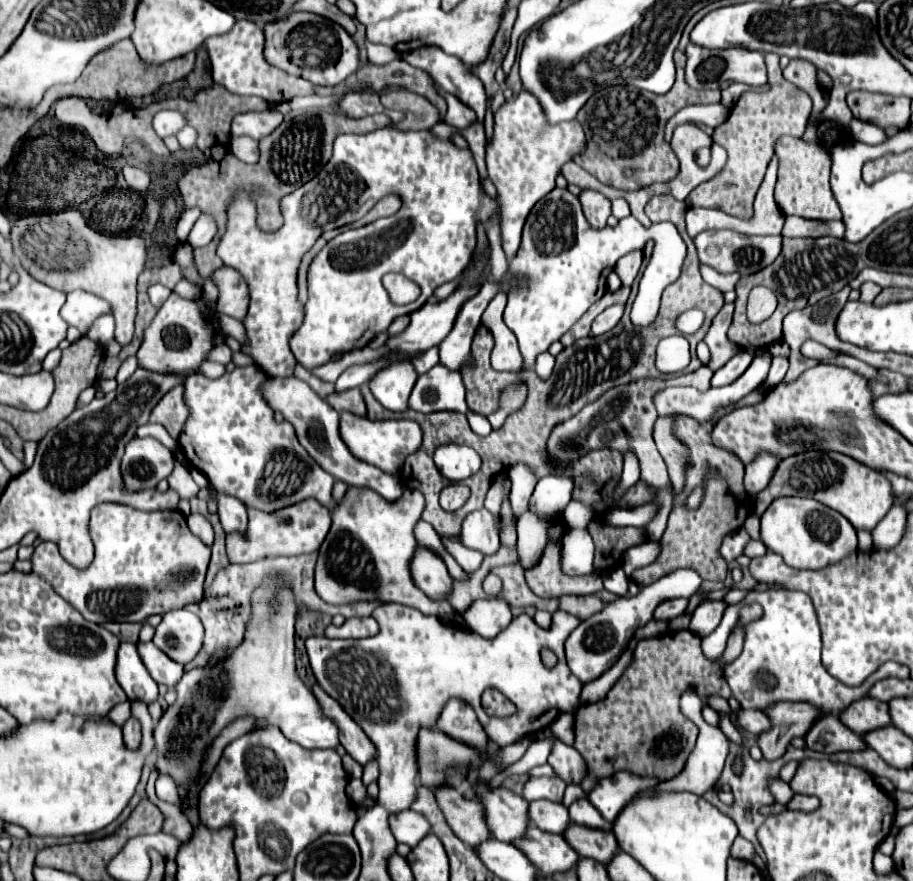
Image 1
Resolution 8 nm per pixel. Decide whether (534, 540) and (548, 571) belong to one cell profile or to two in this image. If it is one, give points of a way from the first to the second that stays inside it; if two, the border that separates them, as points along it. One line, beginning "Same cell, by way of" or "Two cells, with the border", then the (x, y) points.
Two cells, with the border (525, 569), (537, 564), (537, 559), (541, 556), (541, 551), (545, 548), (545, 543), (548, 541), (549, 522)

